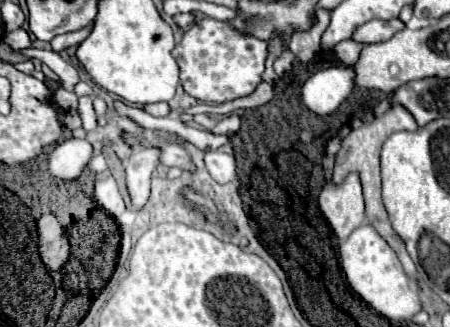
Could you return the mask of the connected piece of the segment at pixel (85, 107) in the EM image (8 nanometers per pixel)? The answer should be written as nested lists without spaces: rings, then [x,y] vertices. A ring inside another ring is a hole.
[[[83,96],[79,98],[77,112],[82,120],[83,129],[88,132],[97,127],[97,116],[90,97]]]

